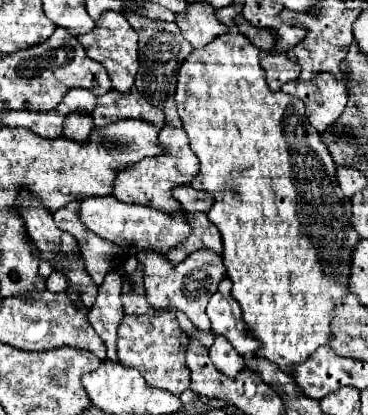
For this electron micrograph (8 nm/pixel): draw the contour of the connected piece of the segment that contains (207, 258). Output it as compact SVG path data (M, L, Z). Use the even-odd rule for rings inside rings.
M141 250L137 254L137 260L143 268L143 284L145 284L147 302L153 308L165 310L171 306L175 310L181 310L199 330L211 330L211 322L205 308L207 308L209 298L215 294L221 278L225 276L225 266L219 254L213 254L211 250L199 250L199 252L189 254L183 262L171 266L163 254L155 250Z

